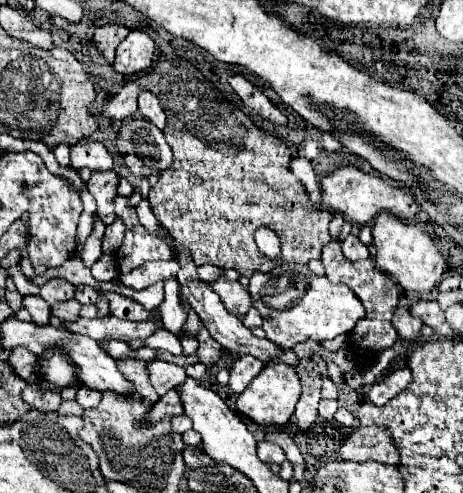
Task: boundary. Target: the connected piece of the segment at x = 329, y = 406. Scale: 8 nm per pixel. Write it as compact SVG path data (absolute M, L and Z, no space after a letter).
M322 399L319 403L319 414L328 421L333 419L335 412L338 409L338 401L335 399Z

